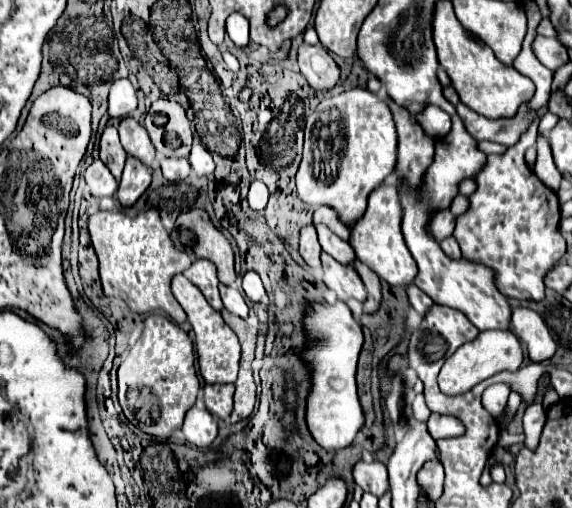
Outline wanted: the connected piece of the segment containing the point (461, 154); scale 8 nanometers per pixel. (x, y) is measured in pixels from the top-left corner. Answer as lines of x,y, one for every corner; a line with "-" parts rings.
451,115
453,119
453,129
439,141
435,141
435,157
433,165
425,171
423,185
416,191
402,181
397,181
397,191
399,191
399,203
403,209
403,219
401,219
401,231
407,243
407,249
411,251
419,273
415,277
415,285
423,289
437,305
447,305
453,309
463,311
469,321
479,329
507,329
511,321
511,305
509,299
495,287
495,273
487,265
473,263
465,257
451,259
443,253
437,241
433,241
433,235
425,229
435,212
442,209
449,209
453,199
459,193
459,181
475,177
487,161
487,155
477,147
477,141
467,133
461,117

